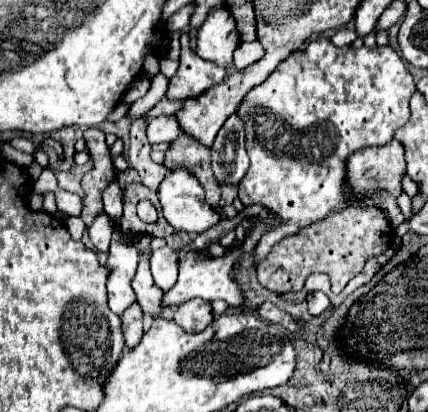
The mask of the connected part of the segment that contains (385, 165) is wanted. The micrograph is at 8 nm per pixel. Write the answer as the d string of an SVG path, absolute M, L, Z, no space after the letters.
M396 139L380 147L360 149L348 159L348 183L356 195L374 195L378 189L386 189L390 195L398 197L404 173L404 147Z

